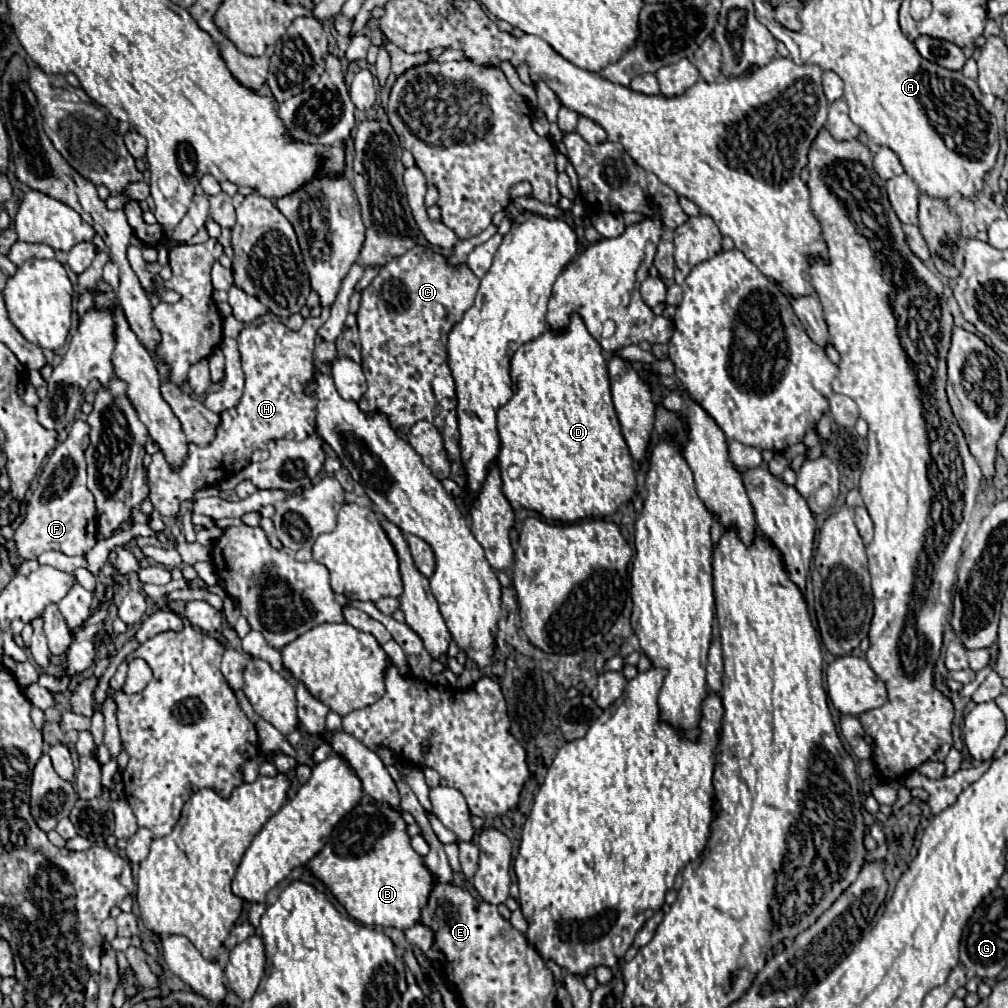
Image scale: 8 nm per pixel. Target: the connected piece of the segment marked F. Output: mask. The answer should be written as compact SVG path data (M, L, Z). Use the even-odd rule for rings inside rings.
M75 420L69 437L59 443L49 455L39 479L37 489L27 503L27 515L15 529L13 541L19 557L33 559L43 551L61 551L65 555L85 557L97 543L97 519L95 519L95 497L87 489L87 463L81 451L81 439L90 432L90 426Z

